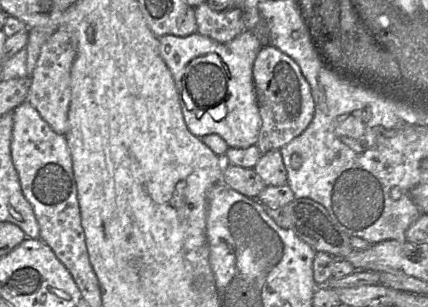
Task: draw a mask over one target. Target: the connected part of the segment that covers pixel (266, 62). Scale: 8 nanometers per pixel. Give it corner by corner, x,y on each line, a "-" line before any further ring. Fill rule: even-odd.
272,45
263,46
258,52
253,65
253,80
260,115
256,146
264,154
281,149
307,128
314,115
314,100
299,65

